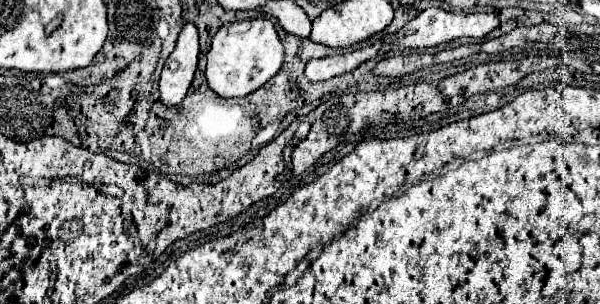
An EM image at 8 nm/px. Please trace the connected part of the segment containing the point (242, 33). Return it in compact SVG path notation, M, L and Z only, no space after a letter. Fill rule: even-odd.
M267 18L257 20L237 20L223 24L211 40L207 52L207 82L213 92L221 98L239 98L261 88L269 78L273 78L283 64L283 44L275 32L275 26Z

